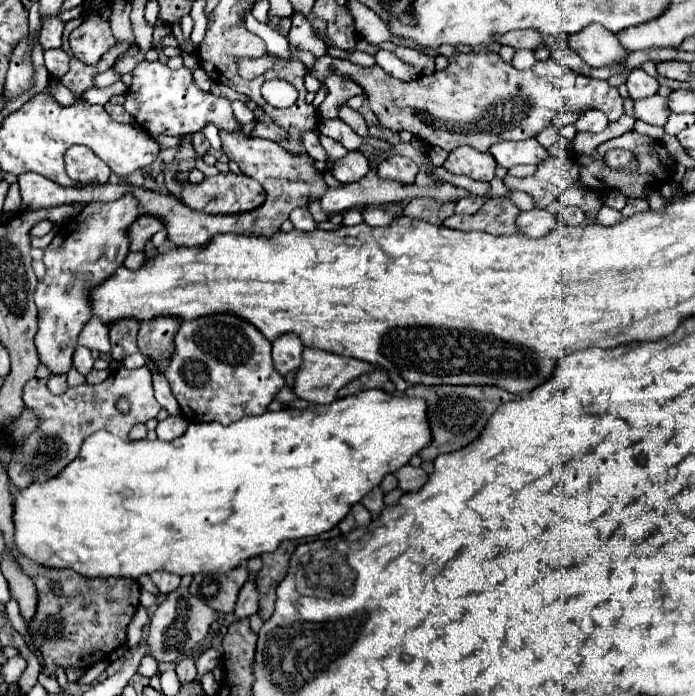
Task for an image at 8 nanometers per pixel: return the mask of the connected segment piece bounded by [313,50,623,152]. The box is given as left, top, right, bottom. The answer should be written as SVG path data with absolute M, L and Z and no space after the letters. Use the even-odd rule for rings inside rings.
M471 50L451 56L445 70L401 82L387 76L379 66L361 68L351 60L323 56L315 60L313 76L325 80L327 74L339 74L359 82L369 98L369 108L385 128L395 132L407 130L429 142L429 146L439 146L447 152L459 146L487 152L493 144L503 140L533 138L561 110L595 108L601 110L609 122L623 116L623 98L617 88L609 86L605 80L575 74L555 58L539 60L529 70L517 70L503 62L497 52ZM507 100L509 110L505 108Z

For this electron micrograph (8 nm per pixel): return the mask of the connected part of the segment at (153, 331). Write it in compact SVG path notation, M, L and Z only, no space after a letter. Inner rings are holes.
M155 318L155 322L143 322L137 334L139 352L153 360L157 372L165 372L175 352L175 334L181 322L177 318Z

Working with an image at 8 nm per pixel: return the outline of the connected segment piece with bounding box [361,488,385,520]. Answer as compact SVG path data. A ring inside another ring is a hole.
M373 488L363 500L361 500L361 504L371 512L371 518L375 520L375 518L379 518L379 514L381 514L381 510L385 508L385 504L383 504L383 492L381 492L381 488Z

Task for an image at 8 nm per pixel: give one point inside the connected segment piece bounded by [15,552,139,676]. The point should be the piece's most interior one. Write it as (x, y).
(86, 620)

